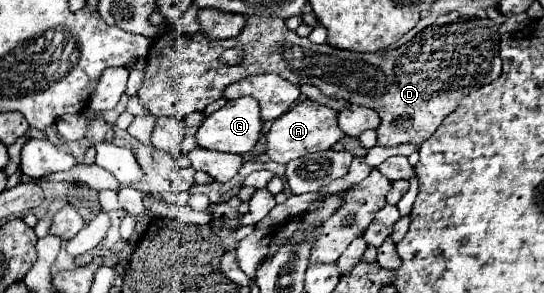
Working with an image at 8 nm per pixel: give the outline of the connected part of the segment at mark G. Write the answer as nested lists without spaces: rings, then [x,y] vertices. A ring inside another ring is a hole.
[[[253,97],[233,99],[227,101],[223,109],[209,115],[197,131],[197,145],[213,151],[227,151],[227,153],[247,153],[255,147],[261,137],[261,113],[259,103]]]

